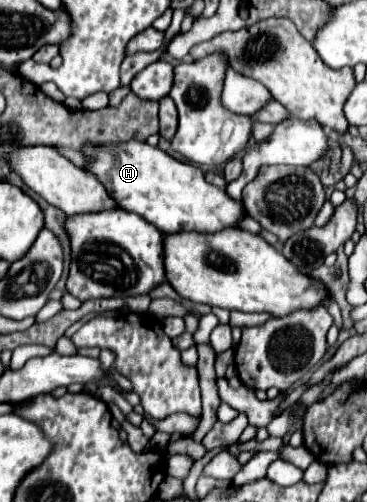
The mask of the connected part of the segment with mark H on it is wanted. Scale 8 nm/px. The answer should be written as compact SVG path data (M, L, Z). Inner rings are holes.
M124 142L122 146L106 146L106 150L86 146L84 154L94 160L86 166L86 170L98 176L98 180L110 190L110 196L124 210L154 224L164 236L192 230L210 234L224 228L238 228L246 218L244 204L230 198L226 190L206 182L204 172L198 166L184 164L150 144Z

